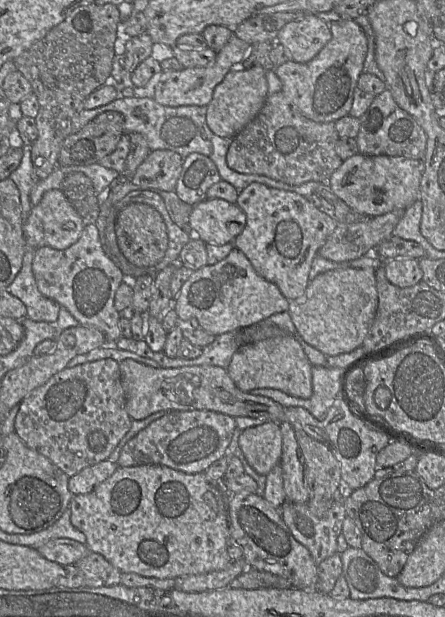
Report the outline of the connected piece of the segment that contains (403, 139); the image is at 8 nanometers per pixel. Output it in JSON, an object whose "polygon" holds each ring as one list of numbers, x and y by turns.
{"polygon":[[389,89,375,96,374,100,359,118,360,128,355,138,358,153,369,156,387,155,408,159,423,159,427,136,416,119,403,110,394,100]]}

